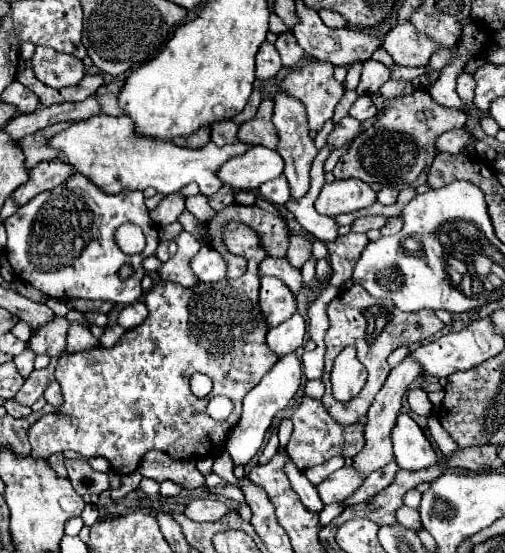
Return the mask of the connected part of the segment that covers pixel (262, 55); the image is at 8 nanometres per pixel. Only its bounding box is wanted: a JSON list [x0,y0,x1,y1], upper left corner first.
[257,41,281,79]

